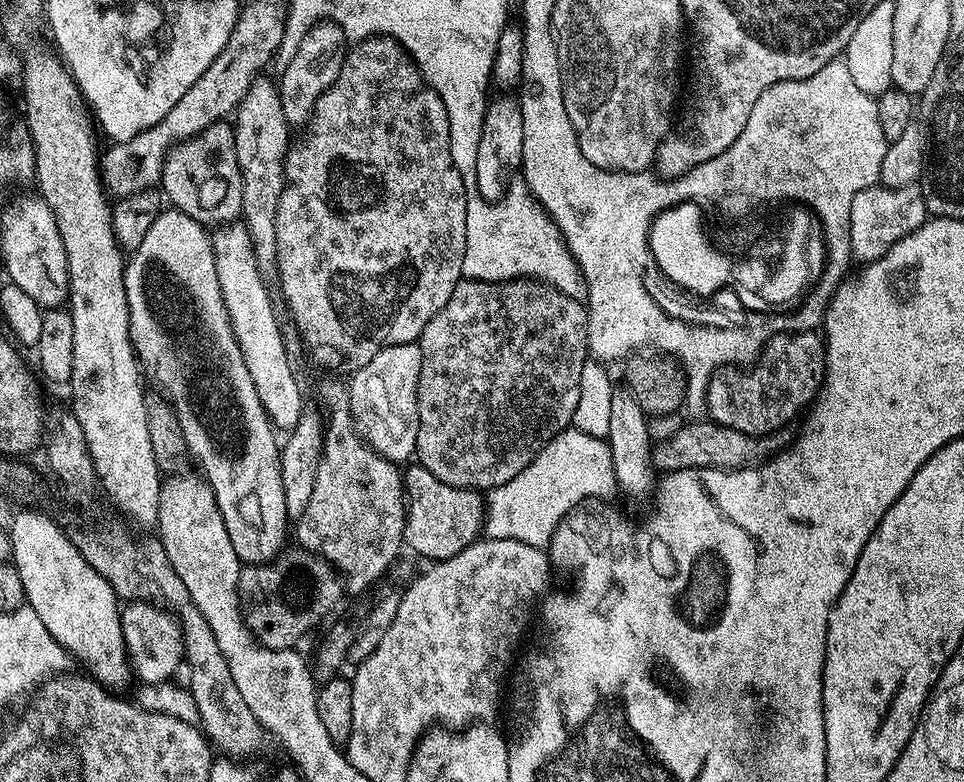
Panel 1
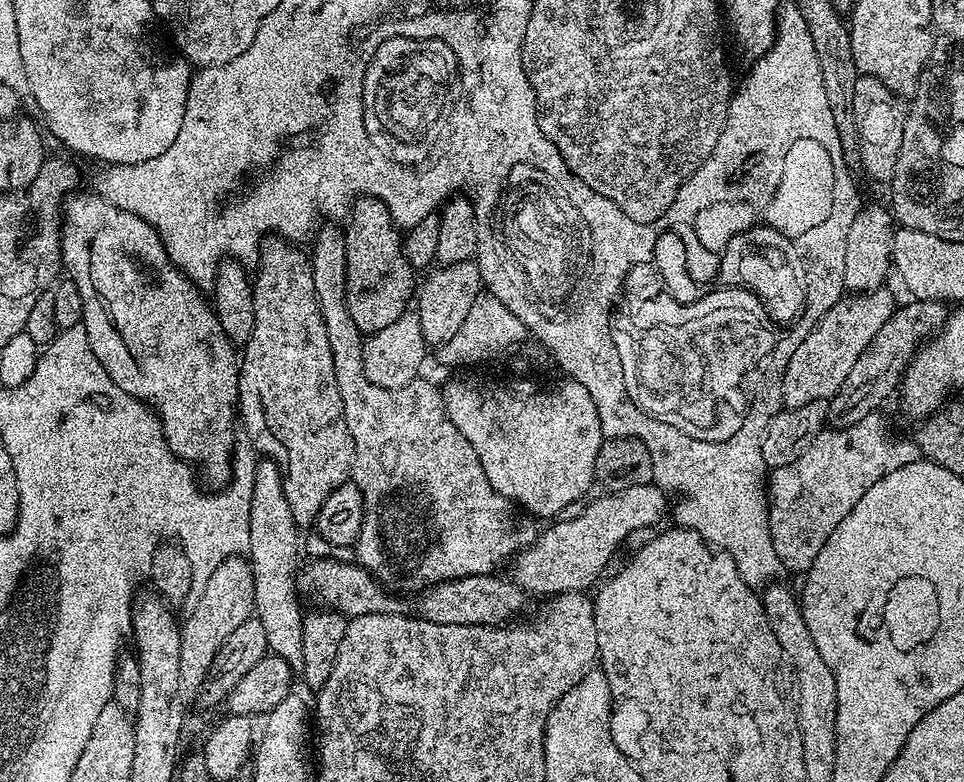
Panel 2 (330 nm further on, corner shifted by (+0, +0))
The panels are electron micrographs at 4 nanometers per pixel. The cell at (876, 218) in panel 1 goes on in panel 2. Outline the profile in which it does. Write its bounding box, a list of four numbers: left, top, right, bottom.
[782,286,898,408]

